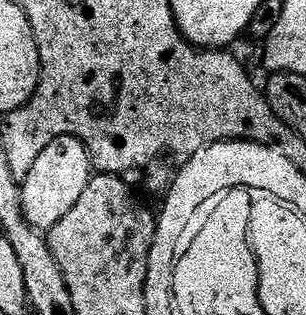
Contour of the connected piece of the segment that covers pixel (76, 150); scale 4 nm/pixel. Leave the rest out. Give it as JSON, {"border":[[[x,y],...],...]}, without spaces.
{"border":[[[52,137],[49,144],[37,155],[33,167],[27,169],[21,183],[19,199],[25,219],[33,228],[50,231],[69,211],[73,203],[81,199],[81,191],[90,183],[93,176],[91,157],[87,148],[75,137]]]}

